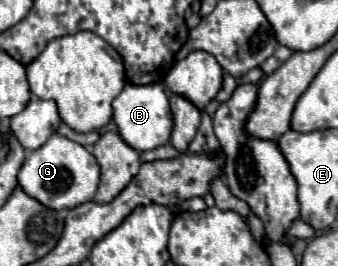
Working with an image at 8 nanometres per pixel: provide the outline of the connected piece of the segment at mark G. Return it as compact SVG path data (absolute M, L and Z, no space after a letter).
M54 133L40 149L32 151L20 173L18 185L42 205L50 209L74 209L86 201L90 201L98 189L100 181L100 165L96 163L94 155L86 151L80 143L74 143L58 133Z

